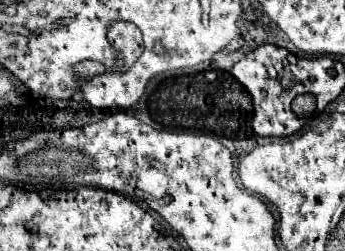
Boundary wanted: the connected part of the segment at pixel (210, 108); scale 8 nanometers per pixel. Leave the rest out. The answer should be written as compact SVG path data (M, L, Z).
M217 54L213 60L203 62L193 68L181 68L173 72L157 74L149 80L145 94L133 108L133 114L157 128L183 134L211 134L223 146L227 146L237 158L247 154L257 146L257 136L251 128L251 96L249 92L231 76L229 58L231 54Z

